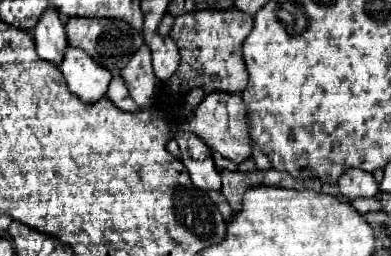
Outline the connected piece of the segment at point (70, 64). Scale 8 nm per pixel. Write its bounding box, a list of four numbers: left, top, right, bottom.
[60,46,112,104]

